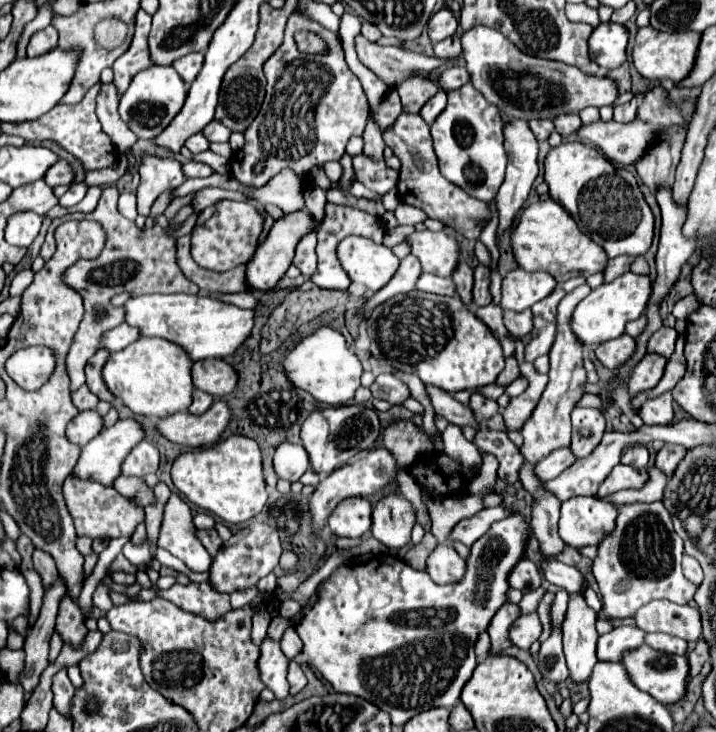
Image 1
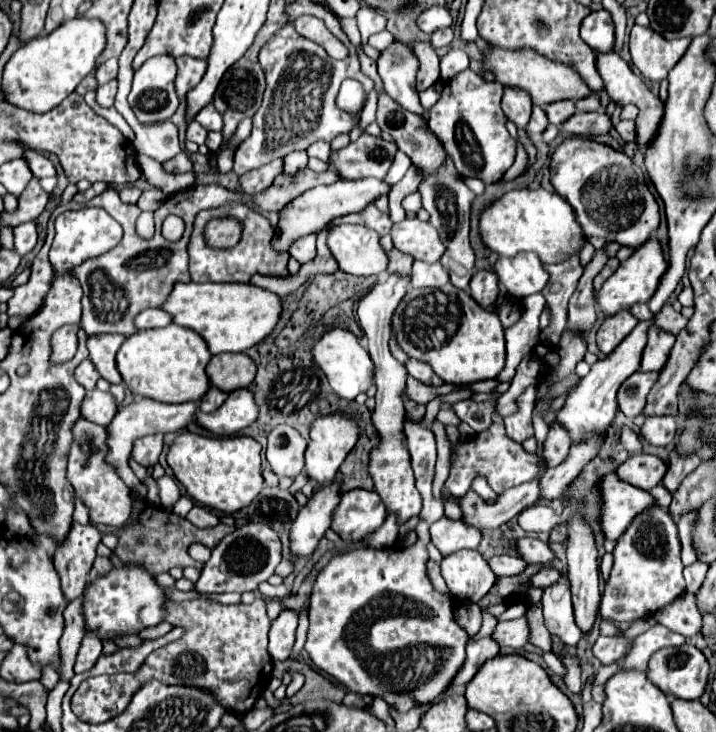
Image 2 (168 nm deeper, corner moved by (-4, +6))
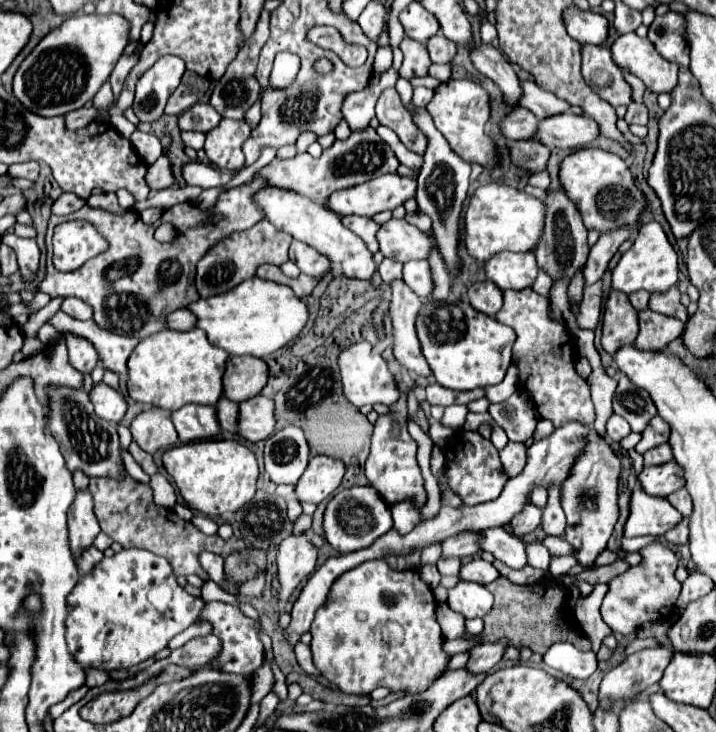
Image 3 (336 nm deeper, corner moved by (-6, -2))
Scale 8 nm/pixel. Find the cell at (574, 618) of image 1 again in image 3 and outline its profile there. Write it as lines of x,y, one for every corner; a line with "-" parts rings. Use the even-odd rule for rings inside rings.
590,436
586,452
576,460
570,476
562,484
562,508
566,512
566,534
564,538
572,546
572,556
582,568
592,568
596,558
604,552
612,528
618,520
618,476
620,460
612,452
604,438

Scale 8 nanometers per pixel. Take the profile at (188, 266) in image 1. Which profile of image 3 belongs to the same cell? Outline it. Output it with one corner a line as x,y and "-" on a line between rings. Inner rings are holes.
260,220
256,226
252,226
248,230
242,230
242,232
230,234
228,238
222,238
198,262
198,272
196,272
198,294
202,298
208,298
214,294
228,292
234,286
238,286
240,282
252,278
256,274
256,268
262,264
282,266
284,262
288,262
290,242
292,242
292,236
282,230
276,230
276,226
272,226
268,220

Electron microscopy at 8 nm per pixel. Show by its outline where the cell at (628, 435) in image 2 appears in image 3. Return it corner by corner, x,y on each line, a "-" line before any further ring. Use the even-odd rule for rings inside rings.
612,416
608,420
608,424
606,424
606,430
608,430
608,436
614,442
620,442
622,438
626,438
630,434
630,426
628,426
628,422
622,416

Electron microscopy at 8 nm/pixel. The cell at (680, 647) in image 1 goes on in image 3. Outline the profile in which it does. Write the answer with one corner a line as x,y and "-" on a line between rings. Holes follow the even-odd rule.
666,646
644,648
628,656
622,664
612,668
600,684
600,708
614,710
610,704
616,698
630,698
636,692
656,684
662,678
664,668
672,660
674,650

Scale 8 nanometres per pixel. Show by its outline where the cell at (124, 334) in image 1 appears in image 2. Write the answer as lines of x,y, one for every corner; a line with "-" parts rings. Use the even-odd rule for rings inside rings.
148,308
148,310
140,312
138,318
136,318
138,330
162,328
162,326
168,326
168,324
172,324
172,316
168,312
164,312
162,308

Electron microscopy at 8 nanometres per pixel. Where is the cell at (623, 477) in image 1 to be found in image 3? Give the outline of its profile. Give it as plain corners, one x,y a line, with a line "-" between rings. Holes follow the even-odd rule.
666,462
660,466
646,466
638,474
642,490
650,496
668,496
684,486
682,468
676,462

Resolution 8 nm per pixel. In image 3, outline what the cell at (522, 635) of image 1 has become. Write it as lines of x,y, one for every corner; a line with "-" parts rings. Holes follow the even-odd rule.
502,638
502,642
486,642
480,644
476,648
470,650
470,660
468,660
468,670
472,670
472,674
486,674
490,672
500,658
504,656
504,652
508,650
510,642
506,638

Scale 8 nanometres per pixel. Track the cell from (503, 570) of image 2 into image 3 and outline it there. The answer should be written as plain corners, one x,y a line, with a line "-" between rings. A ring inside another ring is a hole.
476,558
472,562
466,562
462,566
462,570
460,570
460,578
474,580
474,582
480,582
480,584
490,584
498,576
500,576
500,572
490,562
486,562
482,558

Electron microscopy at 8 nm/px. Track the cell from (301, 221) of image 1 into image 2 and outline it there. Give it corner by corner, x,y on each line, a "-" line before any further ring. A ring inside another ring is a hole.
362,178
362,180
340,180
334,182
330,186
318,186
314,190
308,190
306,194
300,194
298,198
294,198
294,202
290,202
290,206
286,206
286,210
280,210
280,220
278,220
278,238
274,240
274,248
278,252
288,252
290,242
294,242
300,236
306,234
316,234
320,230
324,230
324,226
328,226
334,218
340,218
344,214
352,214
352,212
362,212
366,206
370,206
374,200
378,200
380,196
388,194
390,186
384,180
378,178

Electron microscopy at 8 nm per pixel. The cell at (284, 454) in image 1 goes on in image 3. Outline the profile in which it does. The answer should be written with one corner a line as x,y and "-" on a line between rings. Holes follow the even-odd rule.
286,426
274,432
264,446
264,464
274,484
296,484
308,466
310,448
304,432
296,426

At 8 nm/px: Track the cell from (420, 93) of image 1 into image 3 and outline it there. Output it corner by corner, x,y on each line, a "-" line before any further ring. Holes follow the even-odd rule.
404,38
400,50
404,52
404,62
400,66
402,78
412,80
414,76
428,76
428,68
432,66
432,60
428,58
426,44
416,42
412,38

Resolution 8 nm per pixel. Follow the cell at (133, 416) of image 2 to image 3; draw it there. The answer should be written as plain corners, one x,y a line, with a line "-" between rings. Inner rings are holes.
188,404
188,406
182,406
180,410
174,410
170,418
182,444
194,442
194,440
206,440
220,432
214,406

